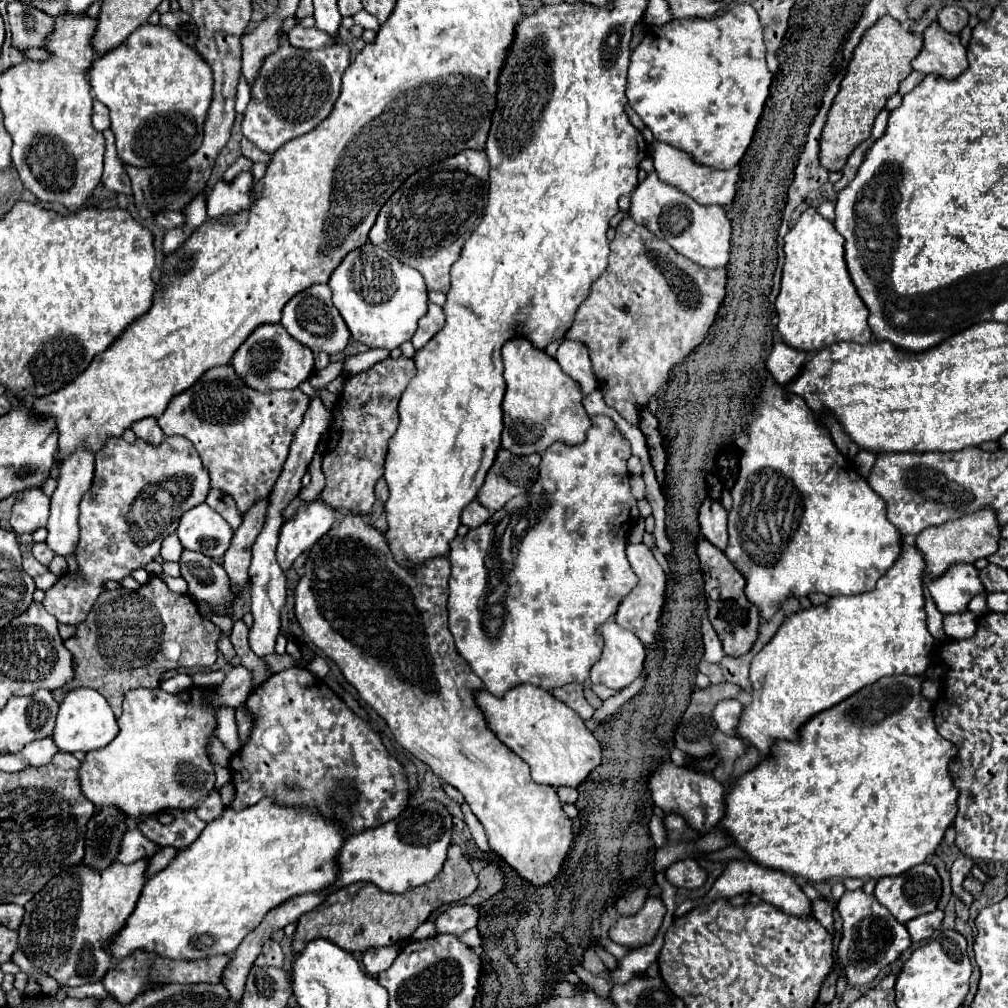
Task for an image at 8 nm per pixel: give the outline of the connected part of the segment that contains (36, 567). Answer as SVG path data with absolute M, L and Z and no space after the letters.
M25 548L25 550L23 550L23 570L25 570L29 576L37 576L37 574L43 574L47 568L33 558L33 554L31 554L29 548Z

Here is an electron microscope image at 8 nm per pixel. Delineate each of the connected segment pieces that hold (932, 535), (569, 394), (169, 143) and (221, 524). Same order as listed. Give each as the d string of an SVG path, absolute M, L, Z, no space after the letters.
M981 508L973 514L967 514L965 518L957 518L953 522L945 522L941 526L929 526L925 528L917 540L915 546L923 552L923 558L927 562L925 576L941 576L951 564L955 562L969 562L973 564L979 558L987 558L997 550L997 542L1001 538L1001 524L997 522L993 510Z
M515 336L503 344L503 364L507 392L503 398L503 448L513 454L545 452L553 442L581 444L591 418L581 404L583 392L577 380L563 372L559 362L545 350L537 350L525 336Z
M141 24L123 44L95 58L89 82L95 98L111 112L117 154L125 164L139 168L179 164L201 146L213 76L205 60L169 28Z
M199 504L181 516L177 536L183 548L201 552L221 562L233 538L233 530L221 514L211 510L207 504Z

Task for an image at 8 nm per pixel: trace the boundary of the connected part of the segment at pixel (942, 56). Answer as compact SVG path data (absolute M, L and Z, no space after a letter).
M931 22L923 34L923 48L913 60L913 70L923 74L941 74L943 78L957 78L969 64L965 46L957 34L941 30L937 22Z

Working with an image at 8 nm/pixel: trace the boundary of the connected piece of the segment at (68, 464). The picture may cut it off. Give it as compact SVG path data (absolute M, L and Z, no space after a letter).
M75 450L69 458L65 458L59 464L59 484L57 490L51 496L51 516L47 522L47 544L49 548L59 554L59 556L69 556L75 552L75 544L79 538L79 526L77 526L77 516L79 516L79 502L83 494L89 490L91 480L93 480L93 462L95 462L95 452L91 450Z

